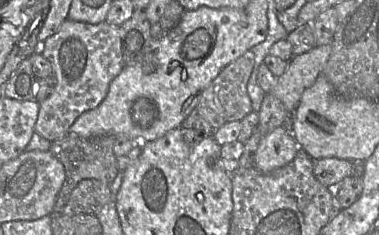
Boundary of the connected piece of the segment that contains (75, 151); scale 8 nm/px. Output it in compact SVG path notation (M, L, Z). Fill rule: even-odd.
M67 134L51 142L49 151L63 164L65 169L65 181L56 199L53 215L62 214L71 192L82 180L97 179L109 185L114 181L119 173L117 157L113 151L115 140L116 137L112 135L83 138L76 134Z

